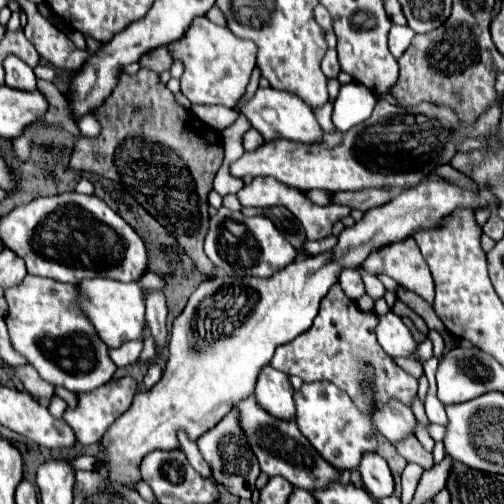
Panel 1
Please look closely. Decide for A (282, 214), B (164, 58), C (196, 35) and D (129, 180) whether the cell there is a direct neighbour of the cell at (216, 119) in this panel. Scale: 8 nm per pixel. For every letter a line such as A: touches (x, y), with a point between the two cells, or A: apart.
A: apart
B: apart
C: touches (214, 104)
D: touches (204, 121)

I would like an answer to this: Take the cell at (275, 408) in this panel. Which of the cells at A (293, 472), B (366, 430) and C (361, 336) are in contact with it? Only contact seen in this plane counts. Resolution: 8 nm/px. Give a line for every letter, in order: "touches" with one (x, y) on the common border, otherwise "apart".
A: touches (269, 411)
B: touches (294, 403)
C: touches (279, 370)

